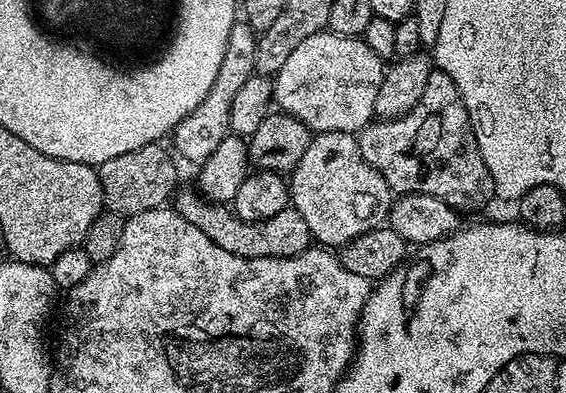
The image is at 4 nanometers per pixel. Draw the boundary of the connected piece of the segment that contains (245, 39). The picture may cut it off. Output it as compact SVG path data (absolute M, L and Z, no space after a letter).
M236 22L233 30L229 30L229 42L225 46L225 58L221 58L221 70L217 74L217 82L213 82L213 90L205 94L201 106L193 110L178 126L173 133L175 139L174 151L184 156L189 163L200 166L217 149L221 140L231 132L229 114L233 110L233 97L249 82L251 76L256 75L255 59L259 36L245 22Z

